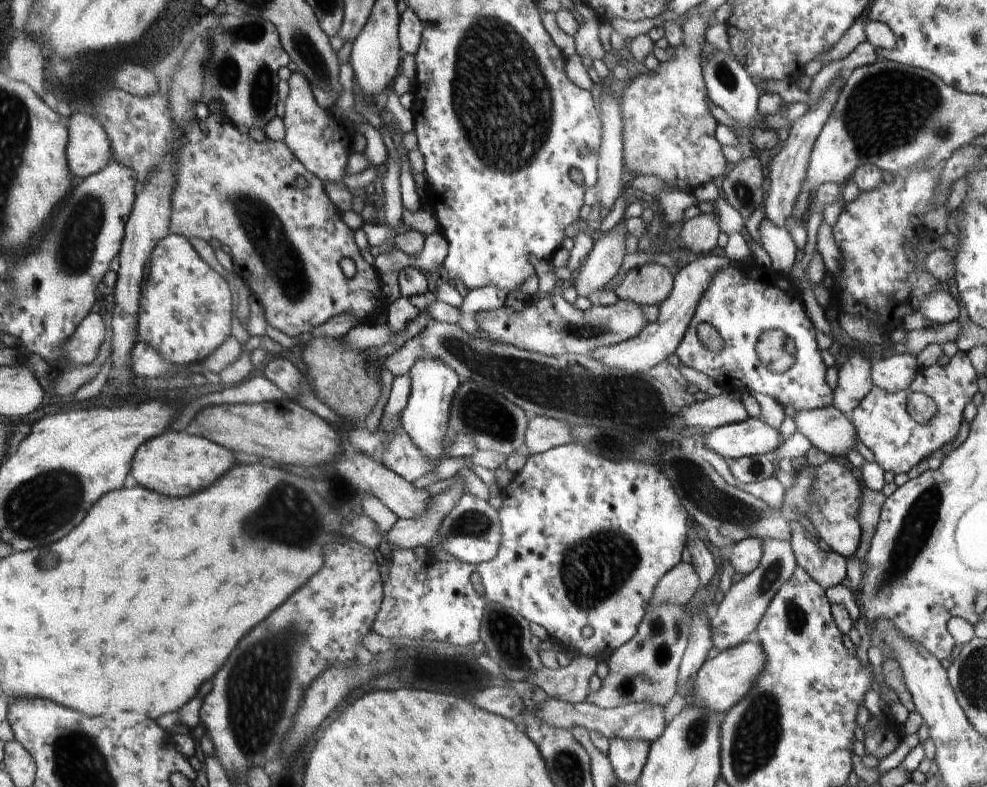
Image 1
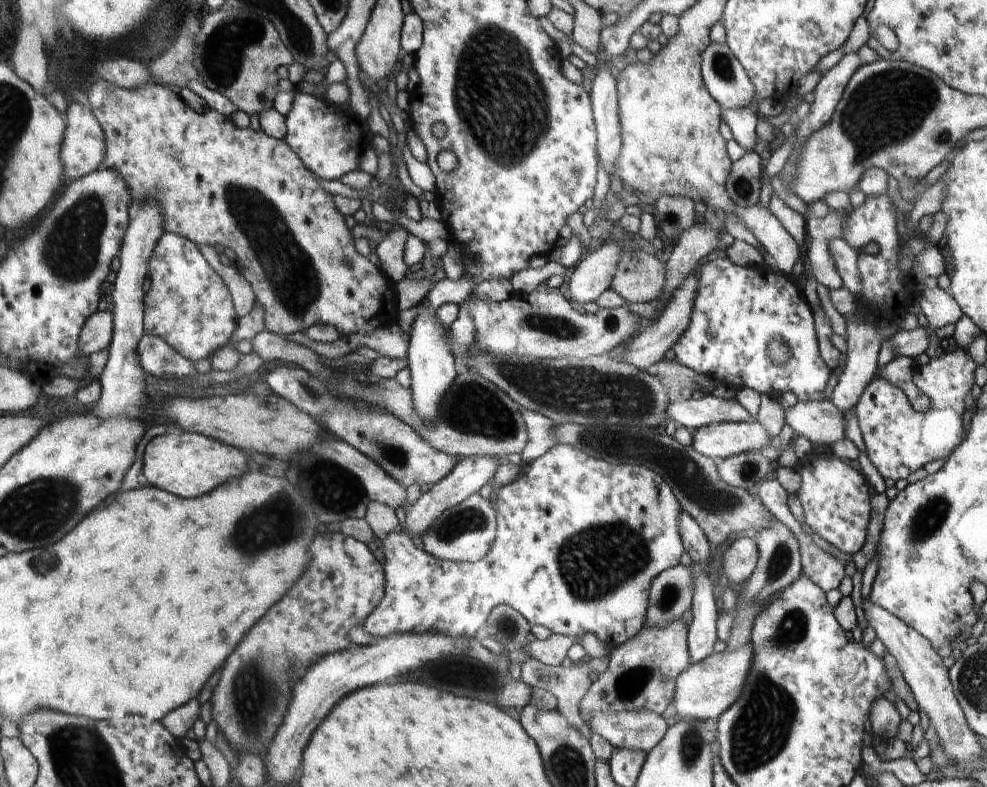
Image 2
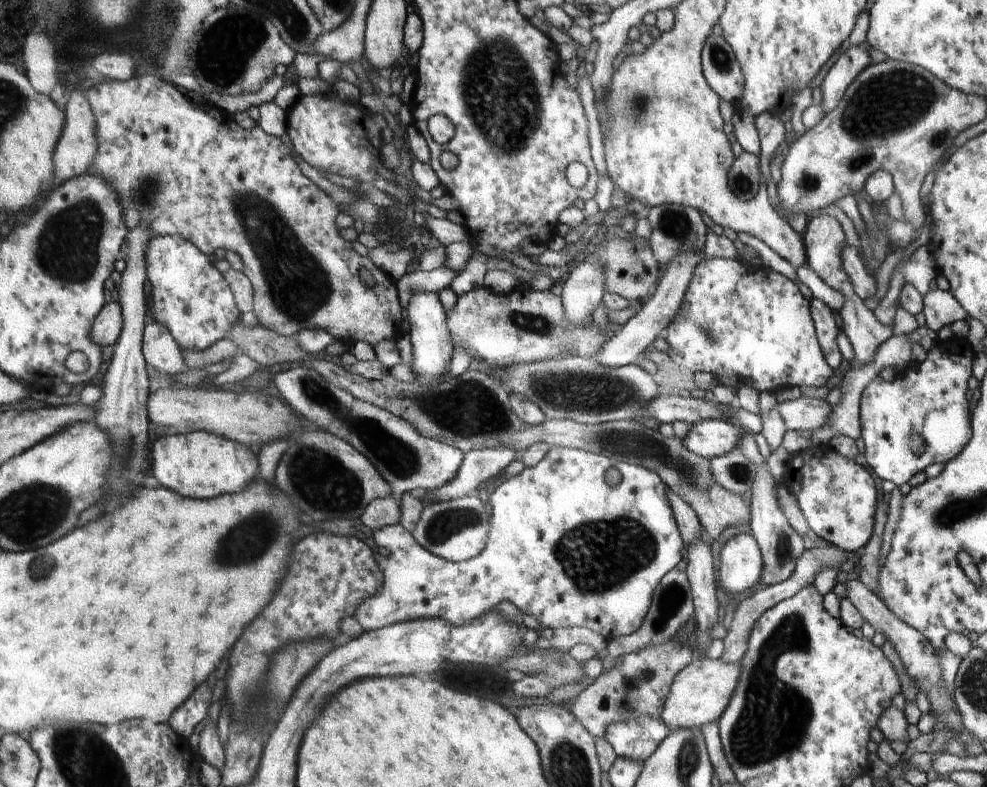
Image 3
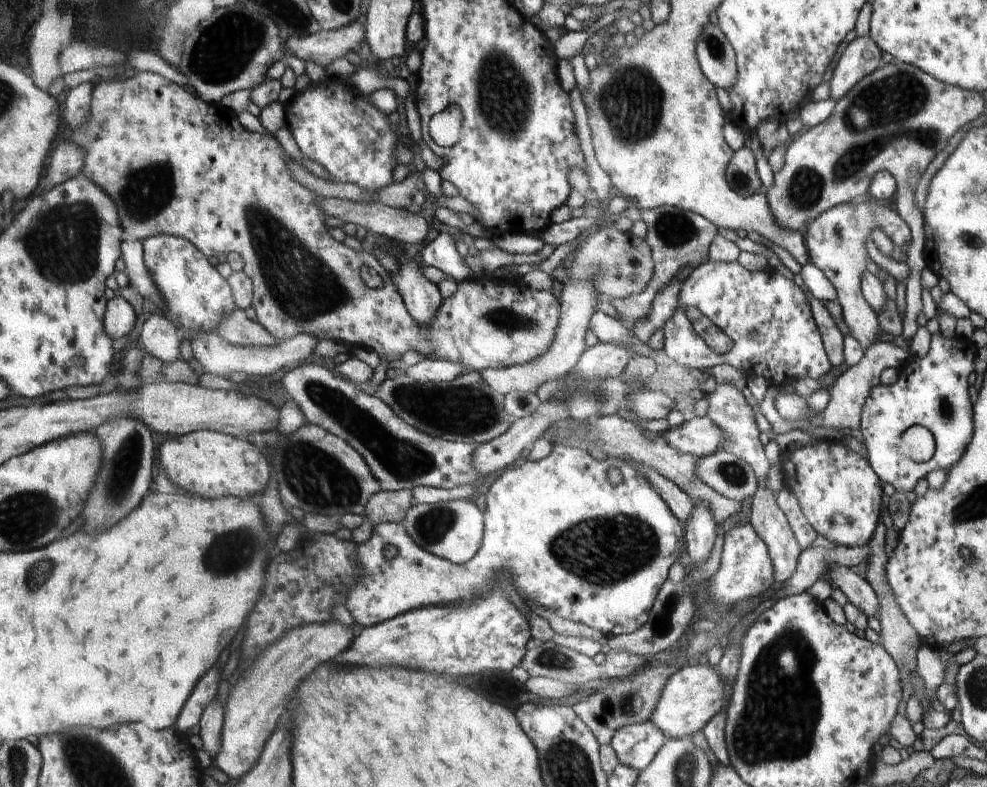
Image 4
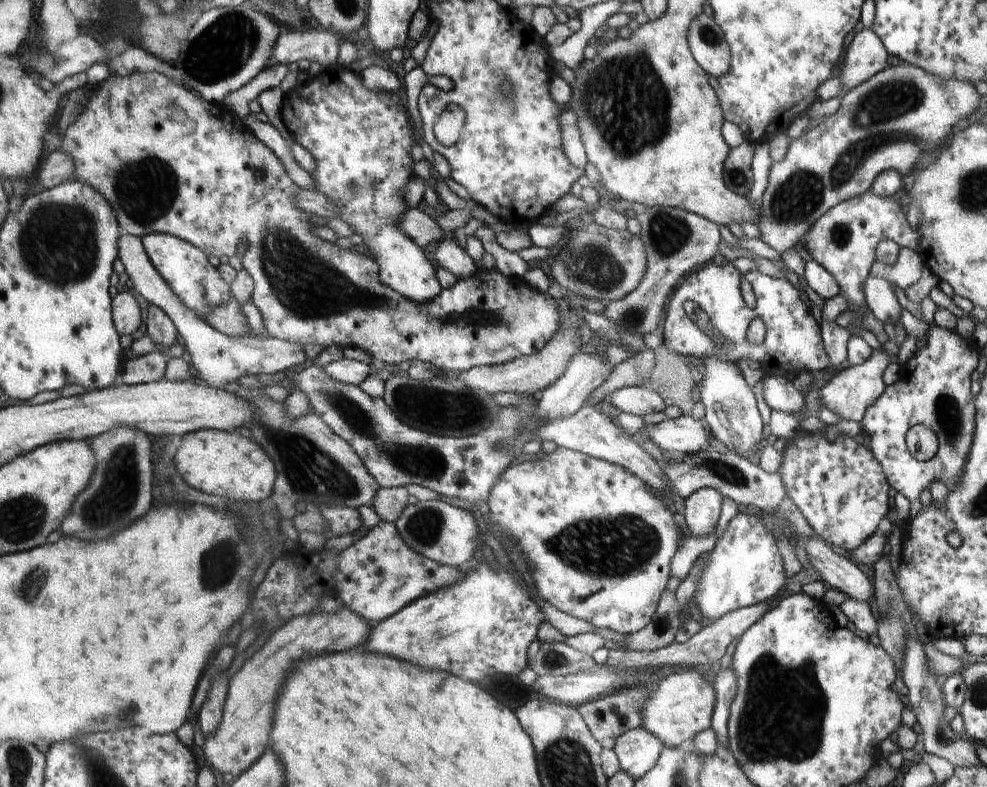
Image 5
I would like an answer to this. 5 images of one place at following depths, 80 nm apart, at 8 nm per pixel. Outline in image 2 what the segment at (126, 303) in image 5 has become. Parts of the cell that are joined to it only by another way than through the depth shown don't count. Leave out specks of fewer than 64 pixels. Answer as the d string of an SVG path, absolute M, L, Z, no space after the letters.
M110 310L94 314L85 324L81 334L80 352L94 354L108 349L114 336L114 314Z

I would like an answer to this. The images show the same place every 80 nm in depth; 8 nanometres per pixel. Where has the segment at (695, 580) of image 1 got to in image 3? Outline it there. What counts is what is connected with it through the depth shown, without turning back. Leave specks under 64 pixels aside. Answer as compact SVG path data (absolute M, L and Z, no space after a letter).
M679 569L666 573L665 576L661 578L660 584L655 588L648 616L645 617L644 624L642 624L641 628L631 635L608 640L608 655L601 659L604 671L611 669L614 660L623 654L640 650L648 645L661 645L666 641L672 640L680 626L684 625L690 616L693 615L694 607L691 586L689 585L687 574Z

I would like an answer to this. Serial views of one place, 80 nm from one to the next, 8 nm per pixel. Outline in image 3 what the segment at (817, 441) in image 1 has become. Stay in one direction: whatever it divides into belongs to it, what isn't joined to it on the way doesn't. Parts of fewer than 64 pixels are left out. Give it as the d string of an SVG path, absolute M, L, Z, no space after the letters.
M801 396L795 401L786 401L776 404L776 408L785 422L788 431L805 434L809 437L815 437L817 430L823 427L829 418L830 405L824 399L816 399L807 396Z

